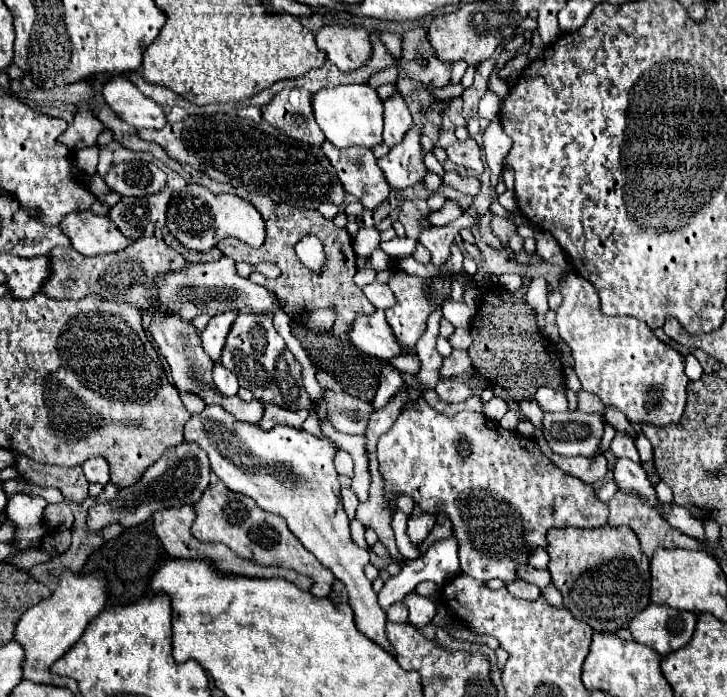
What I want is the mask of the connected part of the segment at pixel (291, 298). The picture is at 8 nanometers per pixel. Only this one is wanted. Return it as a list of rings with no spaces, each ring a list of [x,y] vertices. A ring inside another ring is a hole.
[[[235,188],[234,193],[242,199],[248,200],[257,210],[263,214],[265,220],[265,228],[267,228],[267,238],[263,242],[261,248],[253,250],[247,248],[245,244],[241,244],[241,240],[237,238],[223,238],[217,248],[225,254],[231,256],[237,262],[251,262],[257,264],[261,260],[277,264],[281,268],[281,276],[275,280],[265,278],[259,272],[253,272],[249,276],[251,282],[257,282],[261,286],[265,286],[267,290],[275,292],[277,298],[283,302],[285,312],[289,312],[291,316],[303,316],[309,314],[316,309],[334,308],[337,318],[333,325],[333,334],[338,338],[347,338],[347,330],[351,326],[355,317],[359,314],[367,314],[373,312],[375,306],[365,298],[365,294],[353,282],[353,274],[355,274],[355,252],[351,246],[351,236],[347,232],[343,232],[343,228],[337,228],[333,224],[333,220],[323,218],[315,208],[301,208],[301,204],[279,204],[269,200],[269,196],[261,196],[257,192],[247,192],[244,188]],[[305,234],[313,234],[323,242],[323,250],[325,250],[325,266],[321,268],[321,272],[313,272],[309,270],[305,264],[301,264],[301,260],[295,254],[295,244],[305,236]]]

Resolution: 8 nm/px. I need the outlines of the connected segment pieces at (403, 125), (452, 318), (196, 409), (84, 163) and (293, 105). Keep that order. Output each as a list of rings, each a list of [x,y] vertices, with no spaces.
[[[395,94],[389,100],[385,100],[385,114],[383,116],[385,116],[383,142],[389,148],[393,148],[393,146],[397,146],[403,140],[405,132],[413,124],[413,118],[411,118],[411,112],[409,112],[405,100],[399,94]]]
[[[445,302],[443,306],[443,318],[447,318],[451,324],[471,324],[473,318],[475,318],[475,310],[469,308],[467,304],[463,302]]]
[[[181,394],[181,400],[183,400],[183,404],[185,404],[185,408],[191,412],[191,414],[199,414],[203,408],[205,408],[205,402],[197,396],[197,394]]]
[[[91,146],[91,148],[85,148],[81,152],[75,152],[75,166],[87,176],[97,172],[97,160],[99,160],[99,148],[97,146]]]
[[[285,88],[265,106],[263,120],[295,140],[321,146],[325,142],[325,134],[317,128],[317,122],[313,120],[311,98],[313,96],[305,90]]]

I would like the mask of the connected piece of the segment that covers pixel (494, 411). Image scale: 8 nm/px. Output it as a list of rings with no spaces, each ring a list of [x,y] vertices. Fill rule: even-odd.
[[[493,398],[491,402],[483,402],[483,412],[487,418],[501,420],[503,414],[507,412],[507,402],[503,402],[501,398]]]

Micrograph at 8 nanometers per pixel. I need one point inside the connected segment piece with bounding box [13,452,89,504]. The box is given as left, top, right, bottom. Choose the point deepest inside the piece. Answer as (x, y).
(71, 481)

